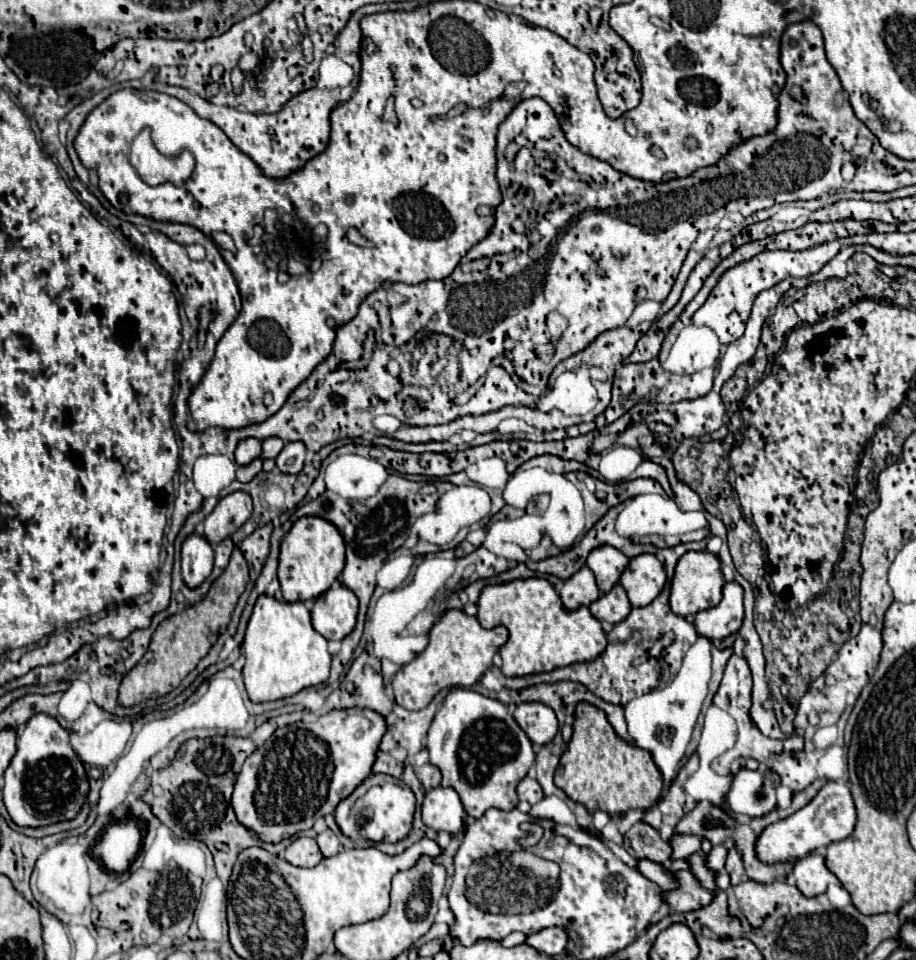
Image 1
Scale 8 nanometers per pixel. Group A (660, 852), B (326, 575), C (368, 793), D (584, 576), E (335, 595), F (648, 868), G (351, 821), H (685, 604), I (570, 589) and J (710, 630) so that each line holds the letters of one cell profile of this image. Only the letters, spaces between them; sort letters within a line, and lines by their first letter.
A
B
C G
D I
E
F
H
J

